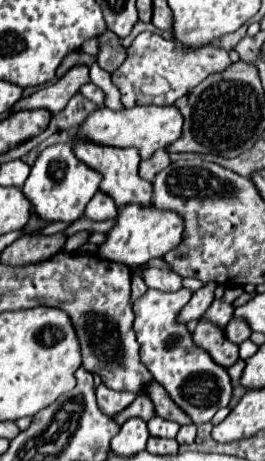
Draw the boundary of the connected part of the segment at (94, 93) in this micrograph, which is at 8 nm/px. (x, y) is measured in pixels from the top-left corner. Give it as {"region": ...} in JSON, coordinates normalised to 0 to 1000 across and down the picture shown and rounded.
{"region":[[[321,180],[321,184],[306,189],[306,202],[313,202],[336,219],[351,219],[366,232],[389,232],[389,228],[396,228],[396,202],[389,202],[366,184]]]}

